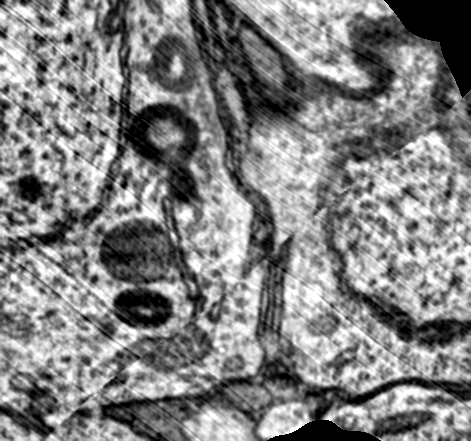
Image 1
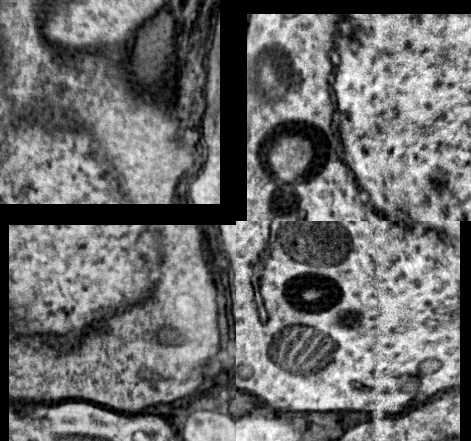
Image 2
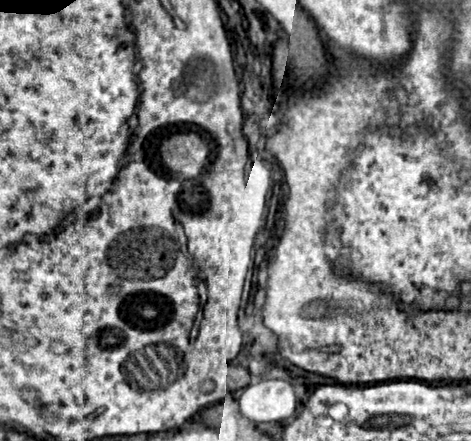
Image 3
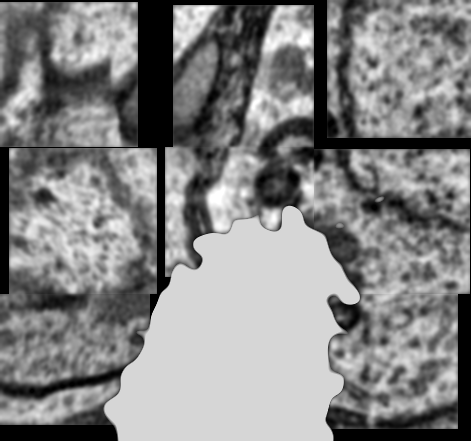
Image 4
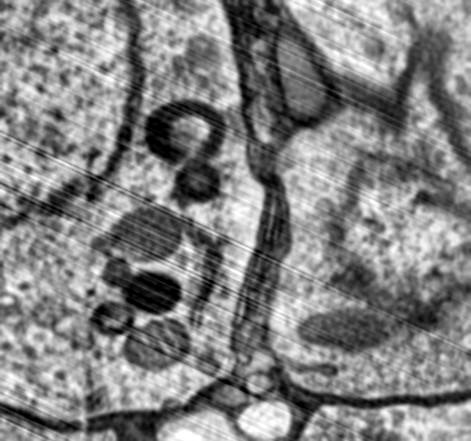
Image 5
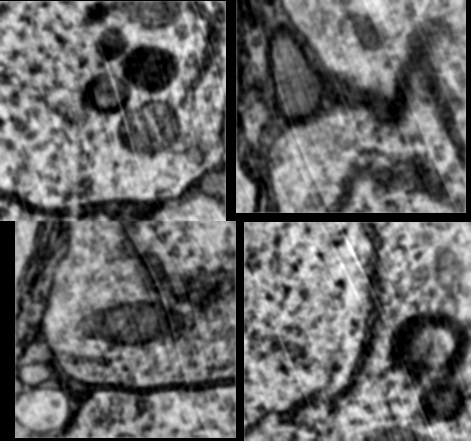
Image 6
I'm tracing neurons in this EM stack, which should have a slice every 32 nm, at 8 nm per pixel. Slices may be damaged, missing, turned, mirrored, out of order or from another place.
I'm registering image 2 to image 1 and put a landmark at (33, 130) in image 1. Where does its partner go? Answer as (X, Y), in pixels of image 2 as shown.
(439, 125)

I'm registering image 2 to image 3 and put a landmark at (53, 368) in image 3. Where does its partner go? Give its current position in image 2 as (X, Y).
(407, 345)

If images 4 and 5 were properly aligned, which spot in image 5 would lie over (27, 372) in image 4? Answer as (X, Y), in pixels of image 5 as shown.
(444, 384)

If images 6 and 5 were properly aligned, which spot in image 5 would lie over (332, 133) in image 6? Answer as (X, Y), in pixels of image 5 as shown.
(340, 138)

